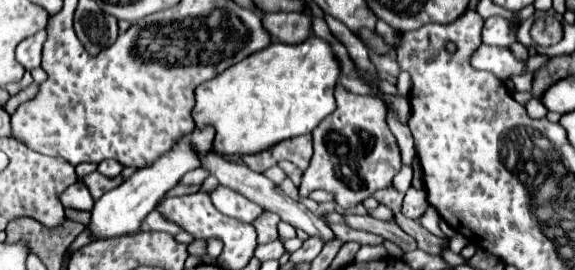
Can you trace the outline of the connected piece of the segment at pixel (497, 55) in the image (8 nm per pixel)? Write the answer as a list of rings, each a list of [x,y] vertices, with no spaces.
[[[480,45],[470,59],[472,67],[478,71],[490,71],[494,73],[500,81],[506,81],[514,75],[524,75],[524,73],[536,73],[540,67],[546,65],[550,57],[548,55],[530,55],[526,61],[520,61],[514,57],[514,53],[508,47],[490,47],[490,45]]]

